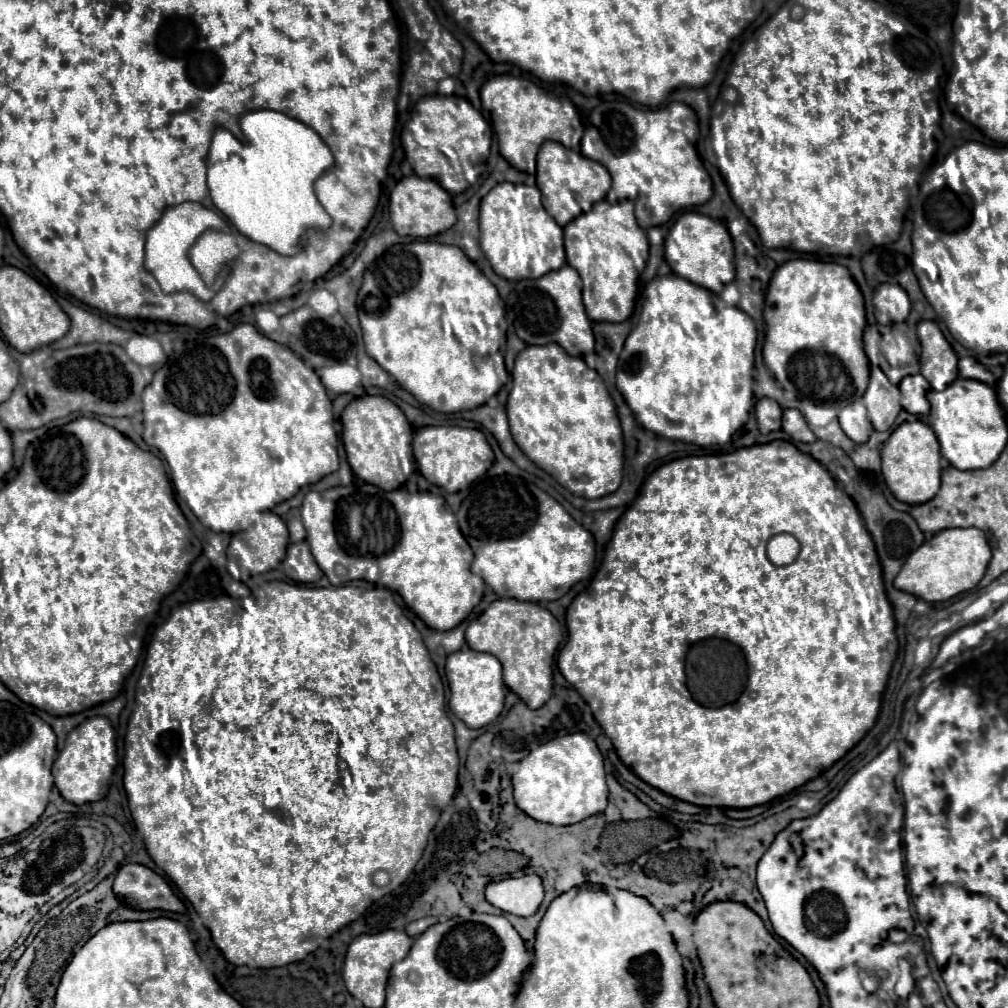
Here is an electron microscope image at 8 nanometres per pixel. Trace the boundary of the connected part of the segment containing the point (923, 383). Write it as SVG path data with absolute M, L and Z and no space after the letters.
M907 376L901 380L899 390L901 390L901 406L909 412L909 414L917 414L917 416L925 416L929 414L929 402L927 402L927 392L929 392L929 382L921 376Z

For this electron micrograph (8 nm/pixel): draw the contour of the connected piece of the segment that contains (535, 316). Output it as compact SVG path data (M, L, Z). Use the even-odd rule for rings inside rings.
M563 266L537 280L515 282L507 304L515 312L515 332L527 344L557 342L569 356L585 356L593 350L593 328L589 332L589 318L581 302L581 278L571 266Z

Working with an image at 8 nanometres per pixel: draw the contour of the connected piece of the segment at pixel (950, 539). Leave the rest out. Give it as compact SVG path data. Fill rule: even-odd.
M951 528L937 532L915 550L895 578L895 588L909 592L925 602L943 602L979 584L991 560L991 546L979 528Z

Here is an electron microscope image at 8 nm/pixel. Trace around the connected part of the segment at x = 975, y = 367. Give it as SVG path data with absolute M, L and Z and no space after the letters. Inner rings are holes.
M961 358L959 360L959 376L979 380L989 386L995 386L995 382L997 382L997 378L983 364L979 364L975 358Z

